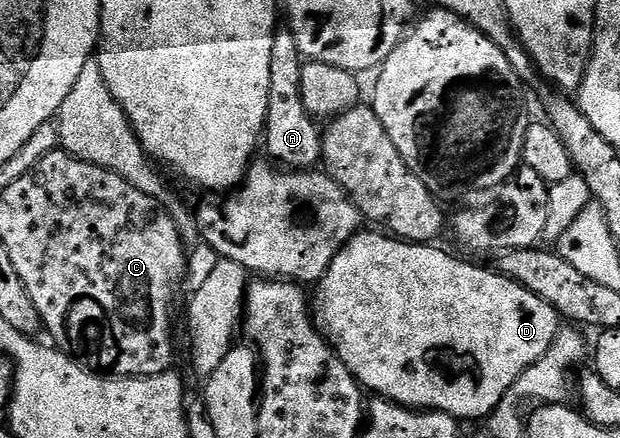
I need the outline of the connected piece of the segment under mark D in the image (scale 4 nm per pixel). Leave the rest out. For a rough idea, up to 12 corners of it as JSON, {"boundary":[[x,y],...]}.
{"boundary":[[359,231],[311,297],[357,384],[488,418],[563,328],[492,268]]}

